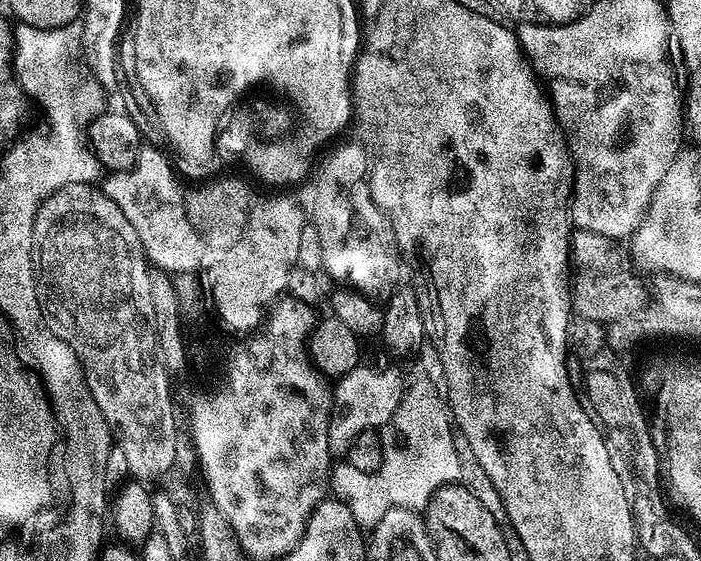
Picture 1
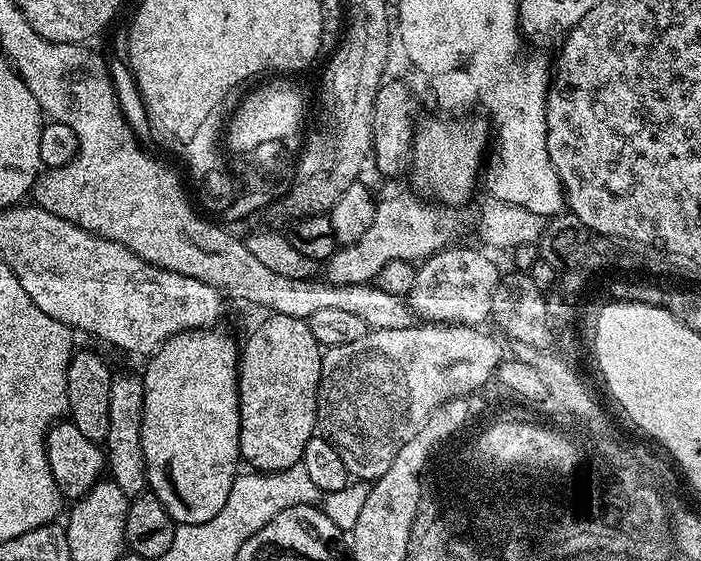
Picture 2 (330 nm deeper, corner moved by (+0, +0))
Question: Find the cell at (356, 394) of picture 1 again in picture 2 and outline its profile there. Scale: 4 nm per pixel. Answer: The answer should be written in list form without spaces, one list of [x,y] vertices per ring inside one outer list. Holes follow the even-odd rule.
[[[449,246],[440,252],[435,252],[428,257],[416,269],[414,278],[414,290],[410,290],[407,296],[408,305],[413,313],[420,316],[421,321],[435,322],[440,326],[480,326],[483,320],[487,321],[492,314],[492,303],[494,302],[494,290],[498,286],[502,272],[496,269],[496,264],[487,256],[487,251],[479,252],[476,248],[456,248]]]

